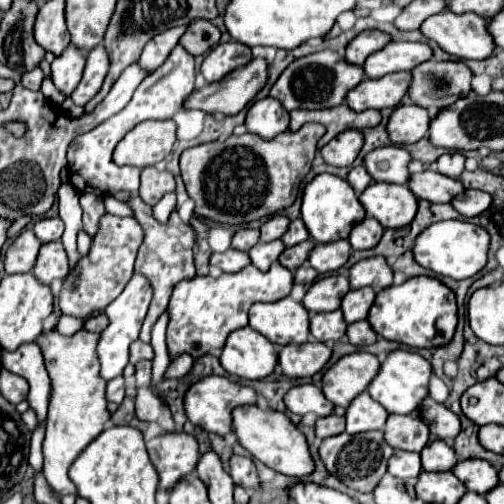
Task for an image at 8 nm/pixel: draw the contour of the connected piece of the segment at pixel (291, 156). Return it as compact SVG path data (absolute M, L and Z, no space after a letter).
M308 124L308 126L302 126L298 132L288 130L278 134L272 140L262 140L260 136L246 132L242 136L232 134L226 138L218 138L216 142L206 142L184 150L180 156L180 170L182 170L182 180L186 184L186 192L196 202L196 214L216 224L244 226L248 222L272 216L292 206L298 196L300 182L312 168L316 144L324 136L324 132L326 128L322 124Z

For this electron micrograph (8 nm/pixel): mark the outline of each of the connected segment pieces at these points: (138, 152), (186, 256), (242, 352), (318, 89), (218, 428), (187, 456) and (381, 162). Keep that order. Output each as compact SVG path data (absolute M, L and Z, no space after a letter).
M146 120L118 142L112 158L118 166L154 166L172 152L174 142L176 124L172 120Z
M138 196L132 198L128 202L134 212L136 212L136 220L140 222L140 226L144 228L144 242L138 250L138 258L136 258L136 272L142 272L146 274L146 278L150 280L152 284L152 302L150 302L150 308L148 308L148 314L144 318L144 324L142 324L142 342L150 342L150 330L154 326L154 322L158 320L158 316L166 310L168 306L168 300L170 300L170 294L172 294L172 288L176 286L176 282L180 280L190 280L196 276L196 268L194 268L194 254L192 254L192 246L194 246L194 230L180 222L178 218L178 212L174 210L168 224L158 224L156 218L152 216L152 208L146 206Z
M244 326L228 336L220 362L228 374L248 380L262 380L274 372L278 354L270 340L254 328Z
M322 50L308 54L304 58L294 60L276 80L276 84L270 90L270 96L280 100L284 108L296 110L296 108L306 108L306 110L322 110L322 108L334 108L340 106L346 100L346 94L356 88L362 80L366 78L362 66L348 64L342 54L336 50Z
M210 376L210 378L202 378L202 382L196 382L188 394L186 394L186 416L194 426L200 426L206 432L218 434L222 438L226 438L228 434L232 434L232 410L238 406L250 406L256 404L258 394L256 390L242 386L238 382L230 382L224 376Z
M164 432L146 442L148 454L160 476L160 488L170 490L198 464L198 442L186 432Z
M390 144L384 148L376 148L364 158L364 166L374 180L406 184L410 180L410 164L412 156L406 148Z

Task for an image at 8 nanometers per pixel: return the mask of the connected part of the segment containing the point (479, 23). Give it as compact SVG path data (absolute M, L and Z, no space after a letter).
M444 10L442 14L430 16L420 30L456 58L486 60L496 48L488 32L488 22L478 14L454 14Z

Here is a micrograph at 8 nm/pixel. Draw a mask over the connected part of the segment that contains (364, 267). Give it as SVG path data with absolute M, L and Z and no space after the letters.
M382 256L356 262L350 268L350 286L352 288L364 288L364 286L376 288L378 286L378 290L388 288L392 286L392 268Z

